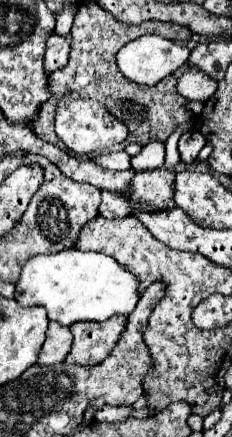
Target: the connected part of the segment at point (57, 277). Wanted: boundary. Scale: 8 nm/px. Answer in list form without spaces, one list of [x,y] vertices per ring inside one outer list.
[[[82,250],[40,254],[24,264],[16,284],[16,300],[24,306],[42,304],[50,320],[70,326],[80,320],[104,322],[112,316],[128,316],[140,302],[140,278],[128,272],[112,256]]]

